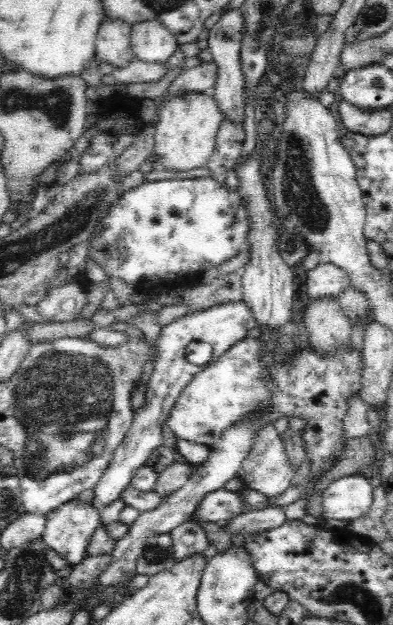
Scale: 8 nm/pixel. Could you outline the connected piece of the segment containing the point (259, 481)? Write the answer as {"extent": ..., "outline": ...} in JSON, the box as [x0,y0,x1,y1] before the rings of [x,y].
{"extent":[236,424,296,496],"outline":[[[268,424],[260,427],[254,433],[252,448],[250,448],[248,456],[244,458],[242,466],[236,472],[236,478],[243,482],[246,489],[256,490],[264,496],[275,496],[281,495],[288,488],[295,473],[296,470],[286,459],[284,444],[276,433],[276,429],[272,424]]]}

